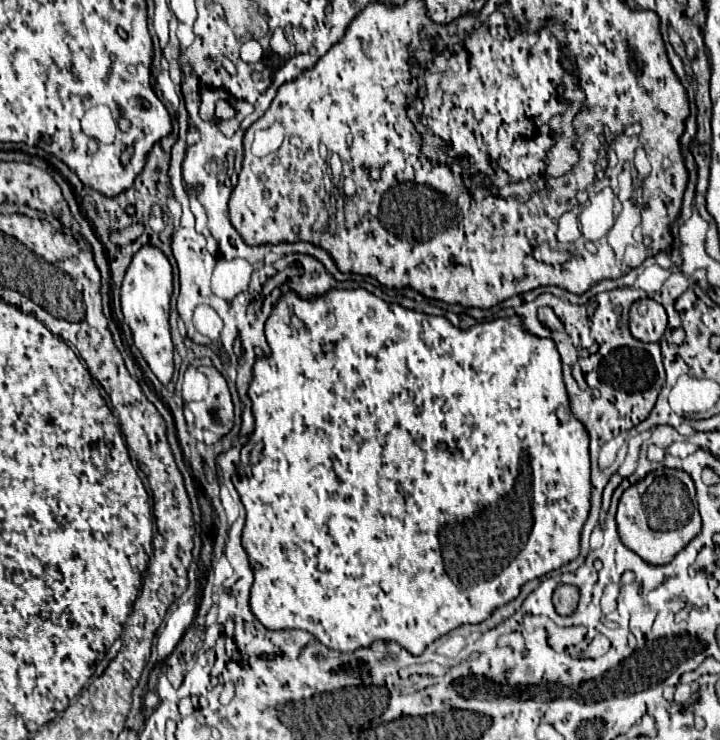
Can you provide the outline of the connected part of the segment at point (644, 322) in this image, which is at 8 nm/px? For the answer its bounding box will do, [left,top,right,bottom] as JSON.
[628,298,667,342]

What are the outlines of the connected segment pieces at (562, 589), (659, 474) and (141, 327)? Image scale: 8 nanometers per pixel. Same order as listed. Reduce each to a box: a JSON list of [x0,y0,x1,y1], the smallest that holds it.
[[553,584,579,616],[617,468,701,564],[121,244,173,384]]

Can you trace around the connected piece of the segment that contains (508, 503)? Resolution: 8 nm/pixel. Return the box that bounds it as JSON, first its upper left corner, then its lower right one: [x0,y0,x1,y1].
[233,288,591,654]

